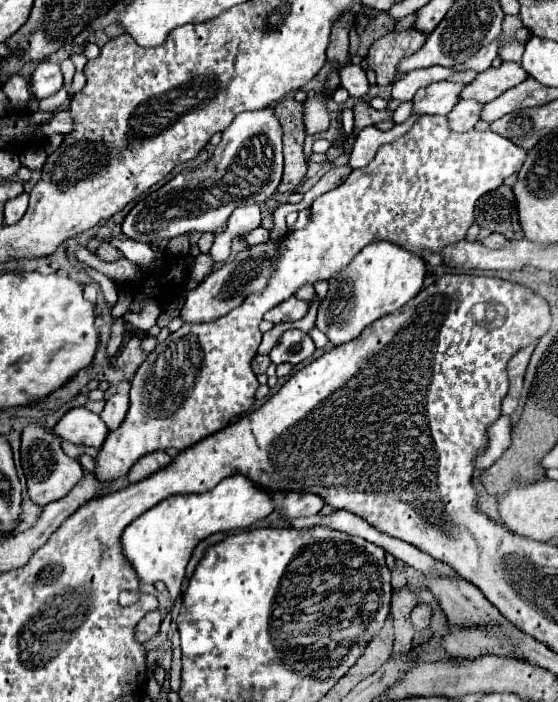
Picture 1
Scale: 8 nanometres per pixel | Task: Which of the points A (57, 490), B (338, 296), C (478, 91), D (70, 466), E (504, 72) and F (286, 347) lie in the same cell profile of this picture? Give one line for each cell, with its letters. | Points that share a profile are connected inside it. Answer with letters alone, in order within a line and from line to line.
A D
B
C E
F

